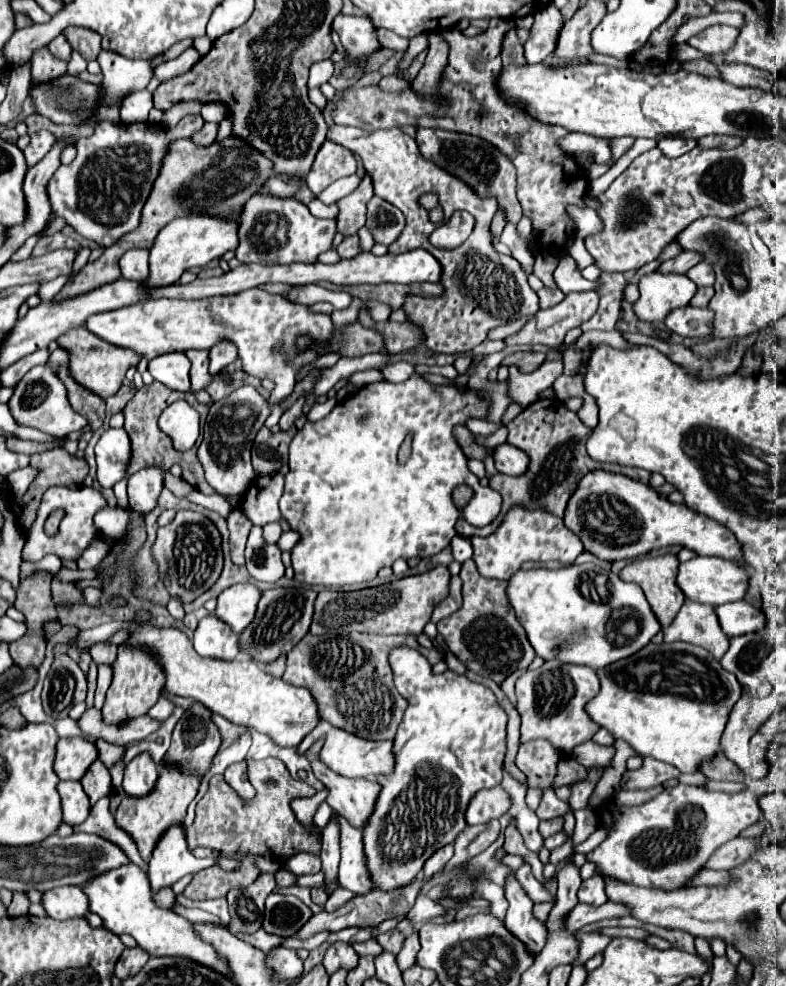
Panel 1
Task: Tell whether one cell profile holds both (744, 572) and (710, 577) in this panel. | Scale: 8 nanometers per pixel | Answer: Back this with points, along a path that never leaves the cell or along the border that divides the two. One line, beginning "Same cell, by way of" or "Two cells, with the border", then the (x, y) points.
Same cell, by way of (727, 575)

